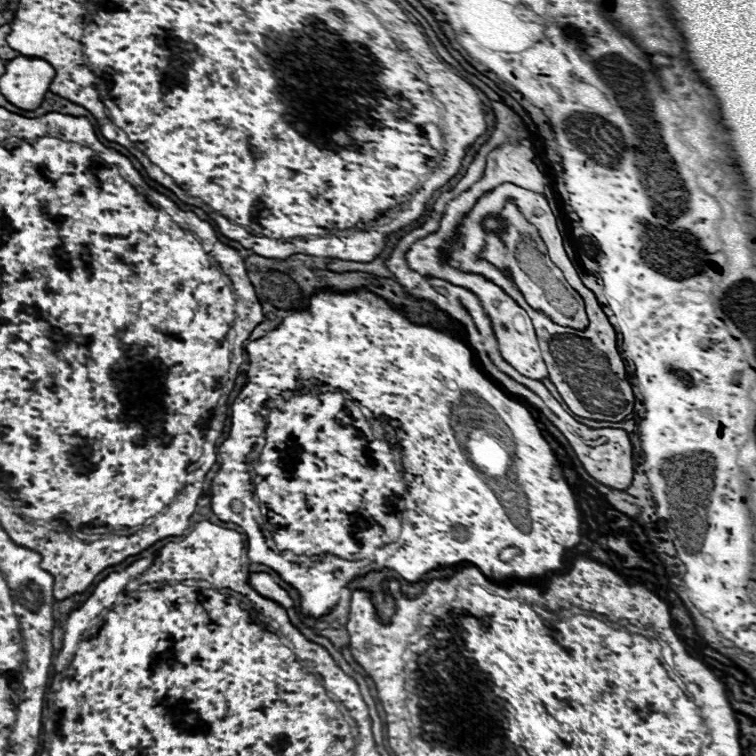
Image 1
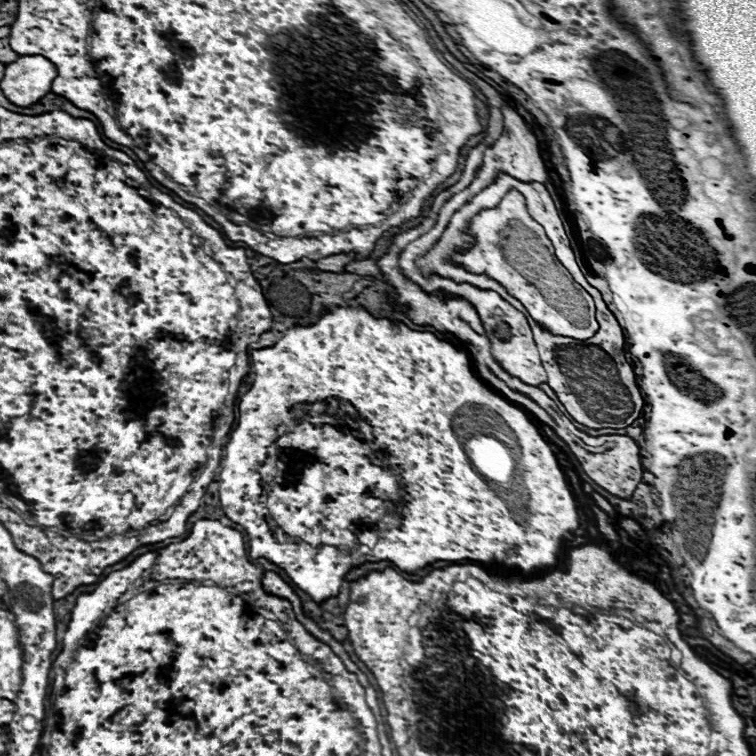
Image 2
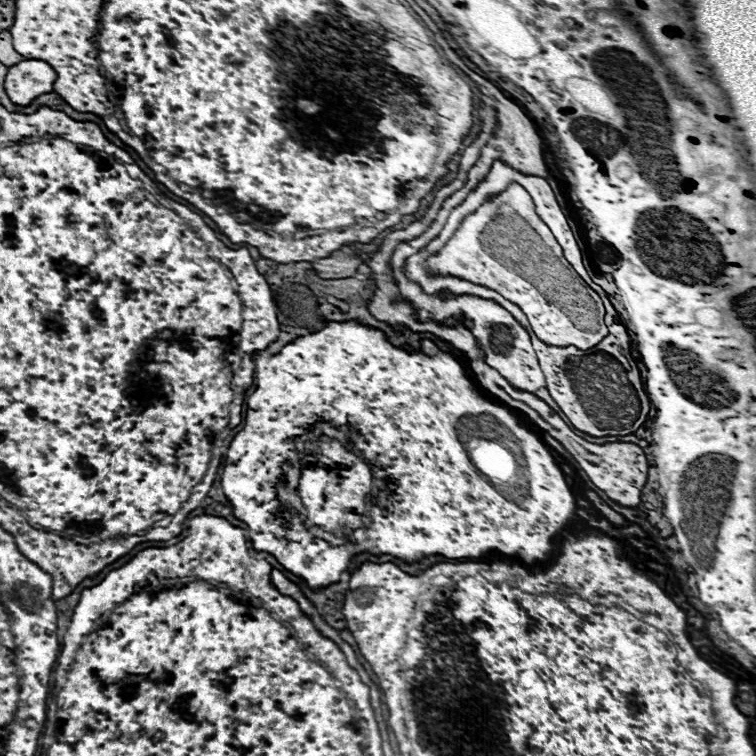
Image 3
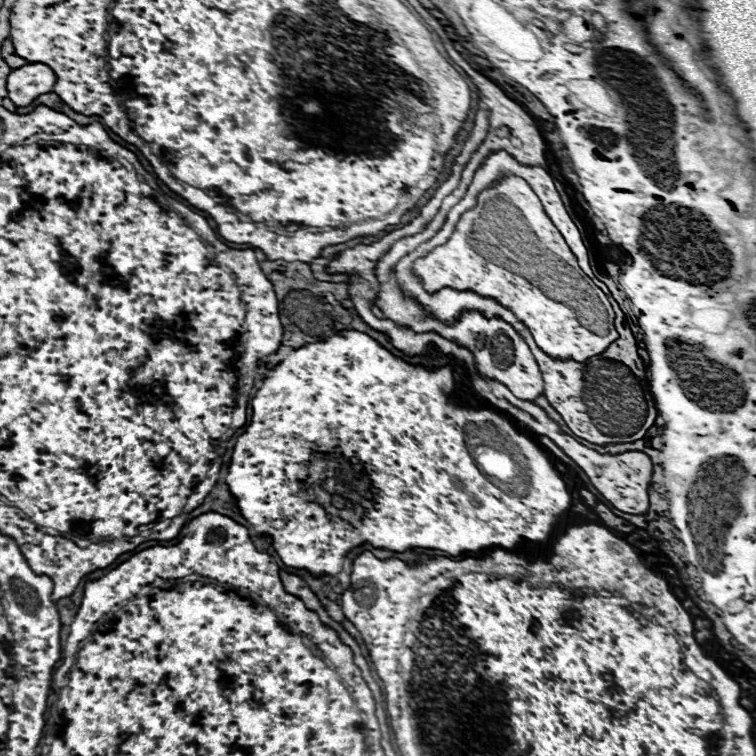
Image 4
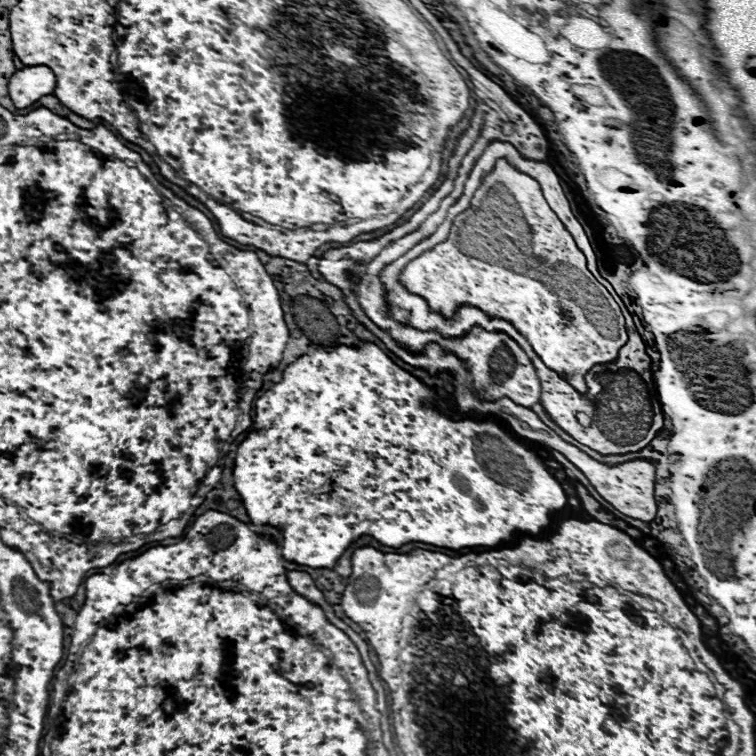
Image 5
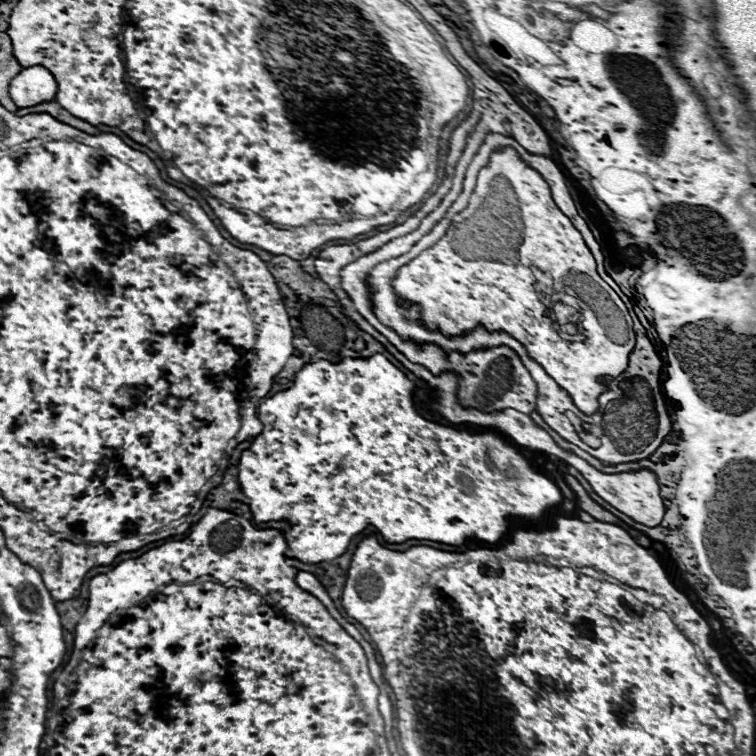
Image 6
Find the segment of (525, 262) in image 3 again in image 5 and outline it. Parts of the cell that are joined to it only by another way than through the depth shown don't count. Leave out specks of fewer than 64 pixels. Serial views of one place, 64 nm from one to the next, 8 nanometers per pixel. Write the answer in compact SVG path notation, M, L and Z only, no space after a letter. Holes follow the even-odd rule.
M498 160L494 172L484 178L482 186L472 196L470 208L454 218L454 226L450 230L448 240L434 246L430 252L424 252L422 256L414 258L402 270L402 280L410 292L416 292L422 298L426 298L430 308L440 310L444 316L450 316L454 312L456 304L470 302L488 314L508 318L528 338L534 352L538 356L542 356L542 360L548 364L548 368L562 372L566 376L566 380L578 392L586 392L586 384L584 384L582 376L594 364L610 364L616 358L618 348L624 342L620 342L620 336L612 336L612 338L588 336L590 324L586 324L586 316L584 316L582 308L578 308L570 300L560 300L556 294L548 292L542 286L544 283L539 279L528 281L528 279L536 279L538 276L536 270L544 272L546 268L554 268L554 266L558 268L556 270L558 276L562 274L560 268L570 268L570 270L574 268L578 274L592 276L586 270L584 254L576 248L572 236L566 232L562 222L556 218L556 214L548 208L536 180L514 170L506 160Z

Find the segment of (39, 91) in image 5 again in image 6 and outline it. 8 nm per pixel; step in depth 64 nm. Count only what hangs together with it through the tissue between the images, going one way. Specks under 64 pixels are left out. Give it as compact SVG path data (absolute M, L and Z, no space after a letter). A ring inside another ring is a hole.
M42 66L24 68L10 82L10 98L18 108L28 108L44 100L52 100L54 94L56 94L56 80Z

